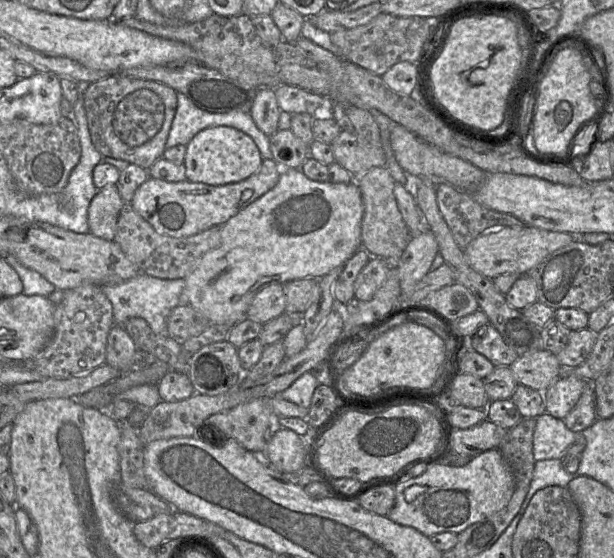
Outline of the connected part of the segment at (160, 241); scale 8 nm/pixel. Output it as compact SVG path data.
M125 203L120 211L114 241L117 242L137 267L138 274L146 274L161 279L184 279L199 263L202 256L221 244L222 225L213 226L198 234L175 238L157 233L130 203Z

